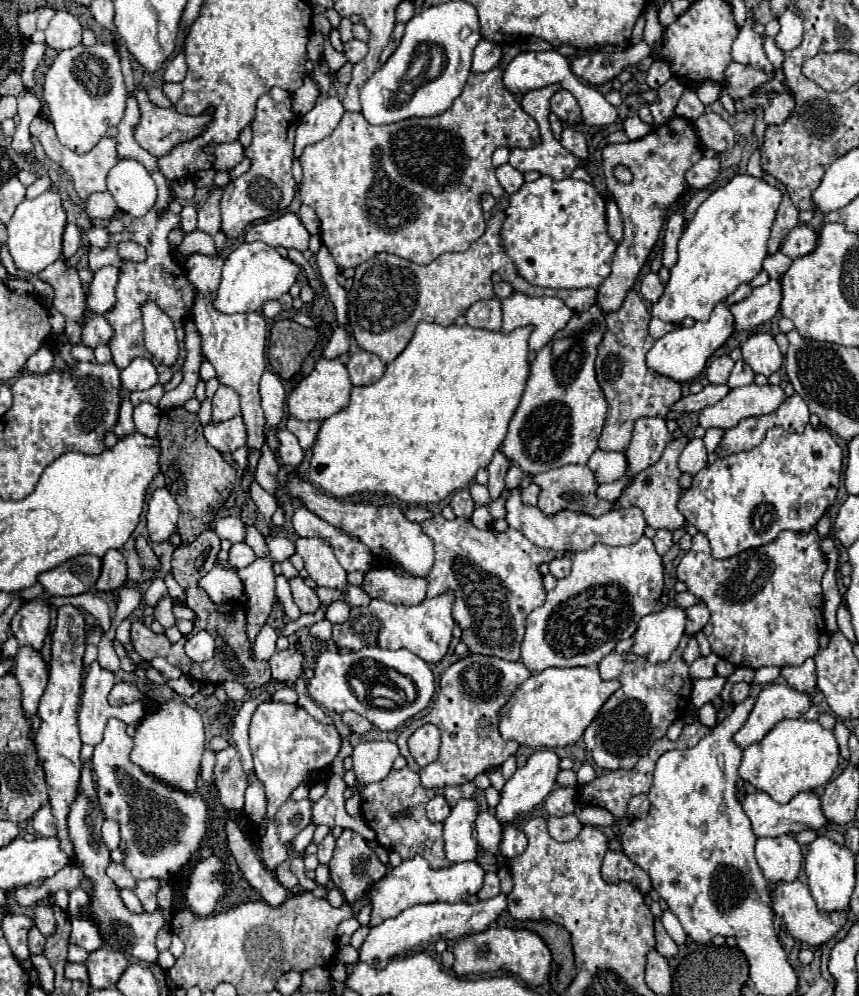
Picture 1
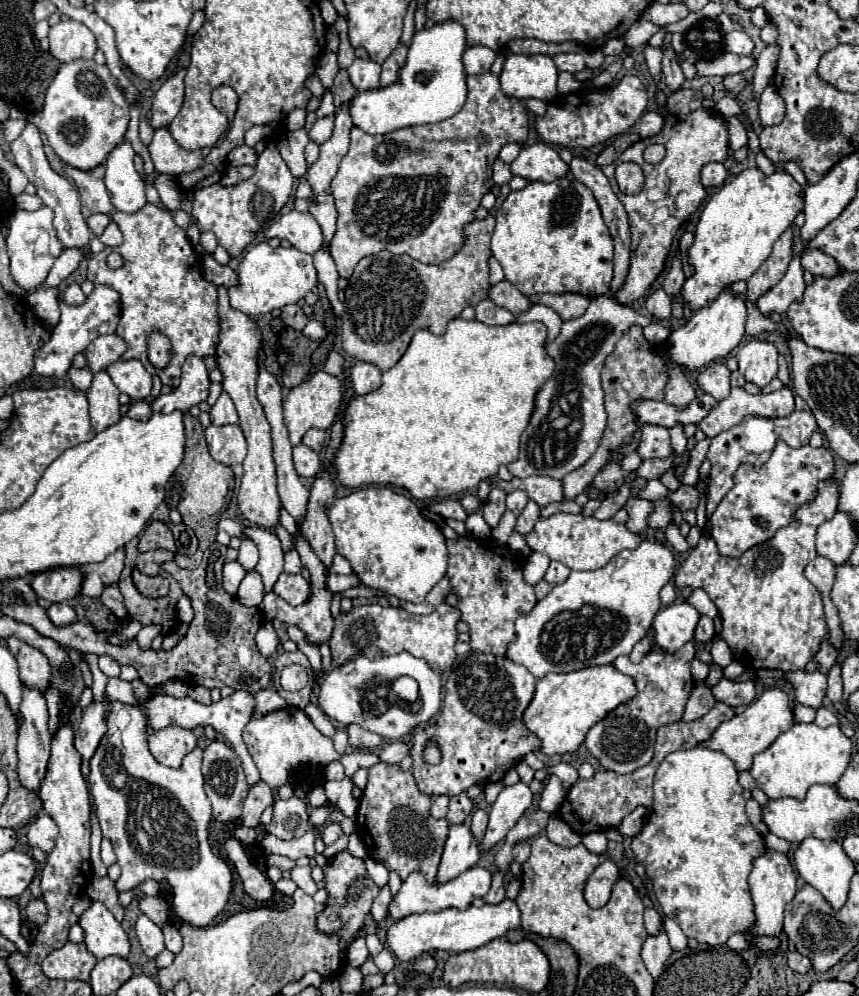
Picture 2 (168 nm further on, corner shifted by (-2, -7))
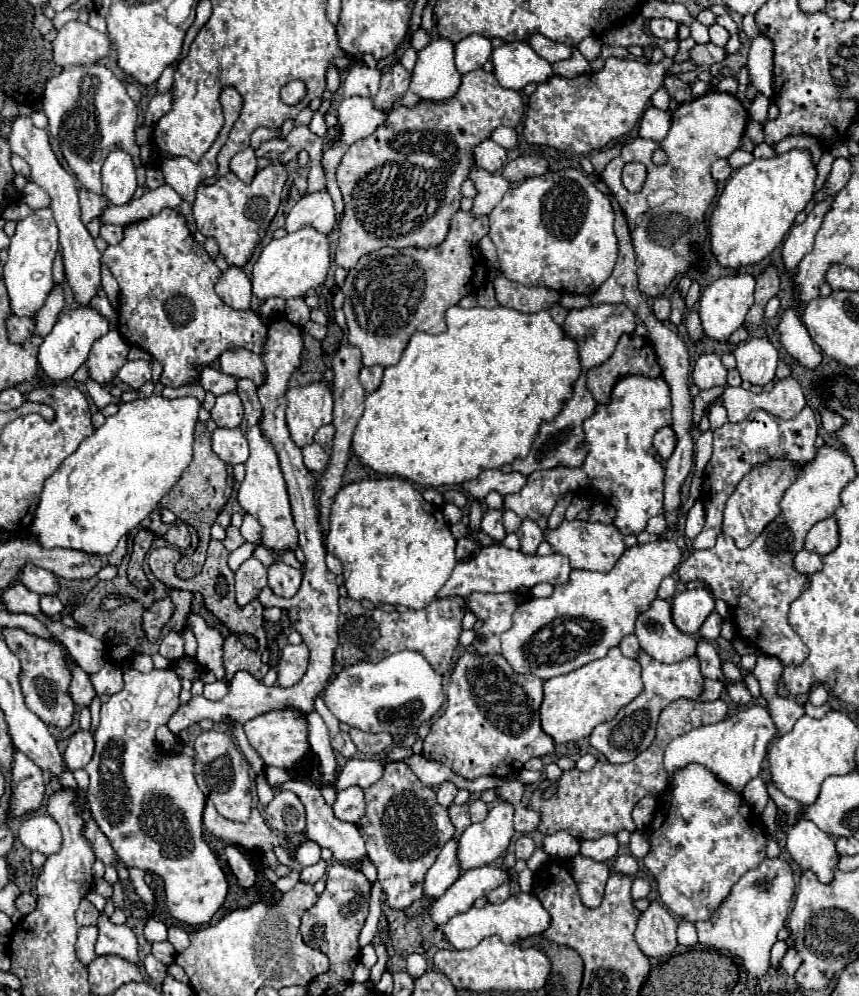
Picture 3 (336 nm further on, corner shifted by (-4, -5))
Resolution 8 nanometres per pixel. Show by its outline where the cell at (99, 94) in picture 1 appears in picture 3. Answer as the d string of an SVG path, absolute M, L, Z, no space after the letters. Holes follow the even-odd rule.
M70 67L52 77L44 89L42 111L48 115L52 137L60 143L64 159L84 189L102 195L100 169L112 149L126 151L134 167L146 167L140 159L140 147L136 145L136 103L126 93L124 83L116 79L108 67Z

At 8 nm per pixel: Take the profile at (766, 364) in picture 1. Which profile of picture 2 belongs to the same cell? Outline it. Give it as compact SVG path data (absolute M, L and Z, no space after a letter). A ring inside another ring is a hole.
M754 339L738 351L736 359L746 381L758 387L766 387L778 373L778 349L774 343Z

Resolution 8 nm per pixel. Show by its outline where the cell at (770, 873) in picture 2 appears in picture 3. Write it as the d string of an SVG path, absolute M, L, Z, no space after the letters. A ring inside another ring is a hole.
M764 859L760 867L744 873L732 887L732 893L718 905L708 921L696 921L698 941L704 947L724 951L738 957L746 969L746 979L760 979L770 969L770 949L778 931L786 923L790 901L794 895L792 869L784 859Z

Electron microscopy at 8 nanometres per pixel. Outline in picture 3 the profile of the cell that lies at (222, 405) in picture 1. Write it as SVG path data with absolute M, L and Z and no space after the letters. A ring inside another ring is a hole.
M224 393L224 395L216 397L216 405L210 413L212 413L212 419L216 421L218 427L234 429L242 423L244 409L242 409L242 401L236 393Z

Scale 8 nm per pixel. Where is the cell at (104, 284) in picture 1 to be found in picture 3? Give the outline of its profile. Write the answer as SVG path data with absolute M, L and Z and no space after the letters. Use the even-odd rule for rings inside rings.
M78 307L78 309L72 309L72 311L64 311L58 317L50 335L44 337L44 341L40 345L38 361L44 369L44 373L54 381L62 381L62 379L72 377L76 373L76 369L86 361L92 343L106 333L108 333L108 321L96 309Z

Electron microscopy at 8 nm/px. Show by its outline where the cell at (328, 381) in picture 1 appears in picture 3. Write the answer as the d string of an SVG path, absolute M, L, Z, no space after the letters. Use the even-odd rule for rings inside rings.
M316 381L310 383L306 387L292 387L286 391L286 399L288 399L288 407L286 407L286 423L290 429L290 437L298 447L306 447L314 441L314 433L322 427L332 423L332 393L328 389L326 381Z

